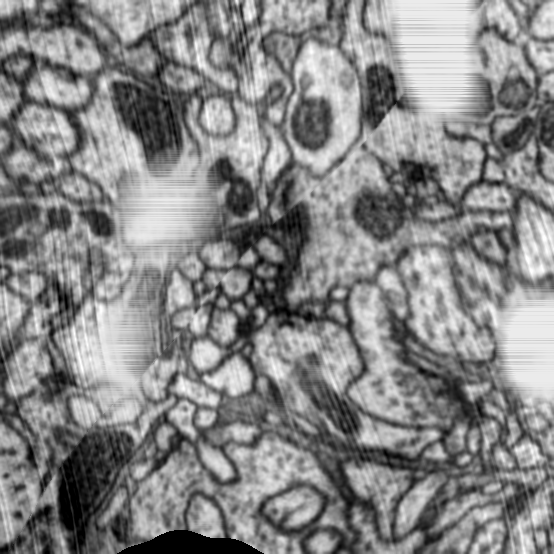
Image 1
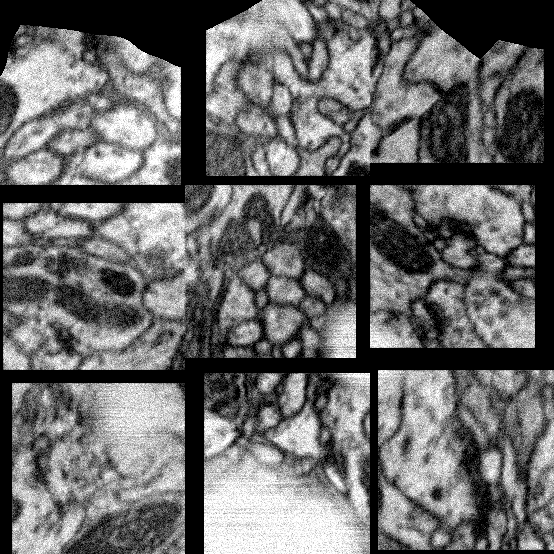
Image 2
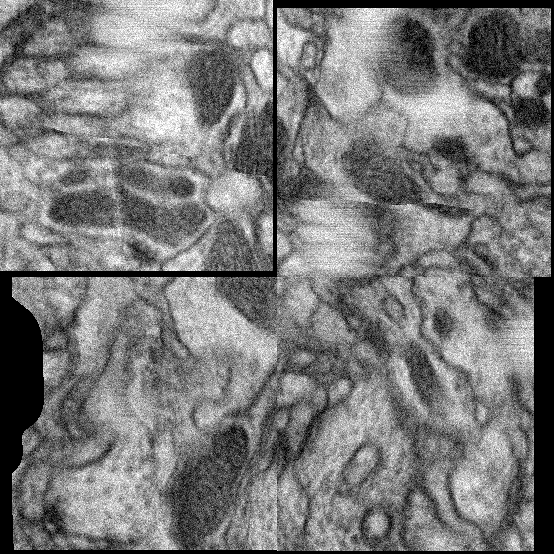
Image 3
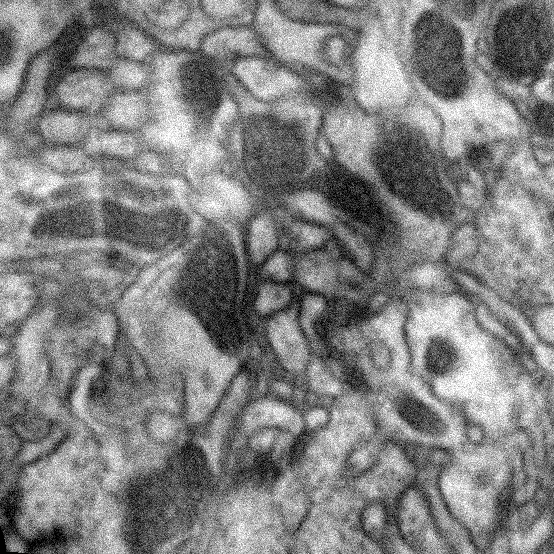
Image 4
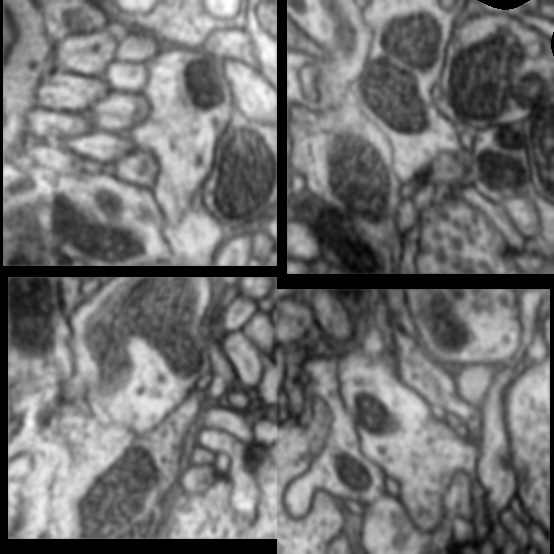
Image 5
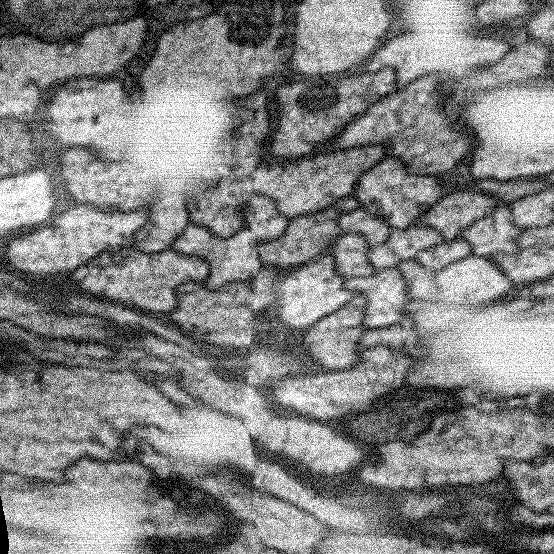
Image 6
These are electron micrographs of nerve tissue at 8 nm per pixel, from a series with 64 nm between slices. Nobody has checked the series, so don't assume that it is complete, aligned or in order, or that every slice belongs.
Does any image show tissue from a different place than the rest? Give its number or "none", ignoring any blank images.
6

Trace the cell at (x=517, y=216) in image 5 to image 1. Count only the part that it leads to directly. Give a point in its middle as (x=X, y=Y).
(x=497, y=197)

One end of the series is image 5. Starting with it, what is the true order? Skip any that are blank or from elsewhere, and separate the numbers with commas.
5, 4, 3, 2, 1

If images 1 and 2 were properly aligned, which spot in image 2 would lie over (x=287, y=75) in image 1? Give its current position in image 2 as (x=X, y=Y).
(x=343, y=136)

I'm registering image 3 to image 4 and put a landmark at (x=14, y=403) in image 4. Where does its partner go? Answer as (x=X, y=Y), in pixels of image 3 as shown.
(x=72, y=400)

